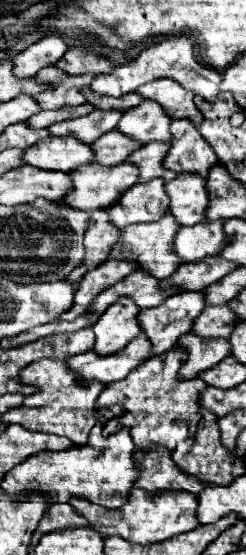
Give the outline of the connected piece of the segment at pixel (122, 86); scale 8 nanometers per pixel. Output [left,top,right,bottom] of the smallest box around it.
[90,38,222,102]

